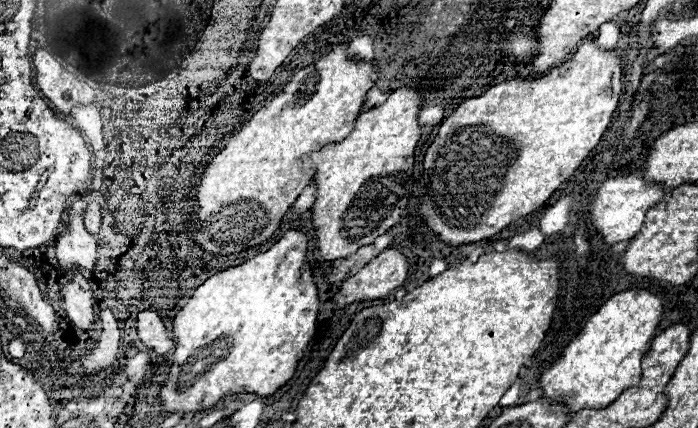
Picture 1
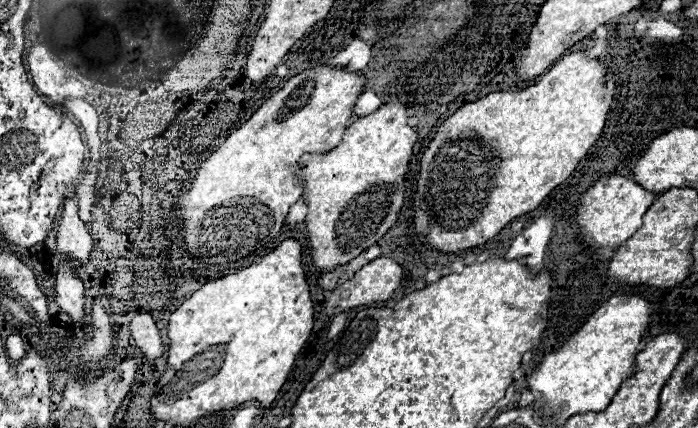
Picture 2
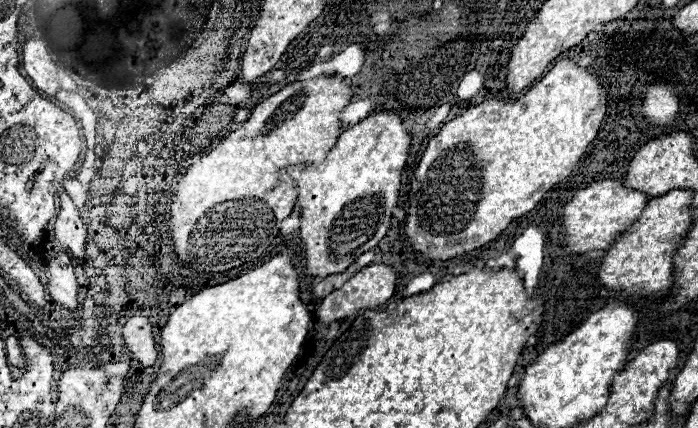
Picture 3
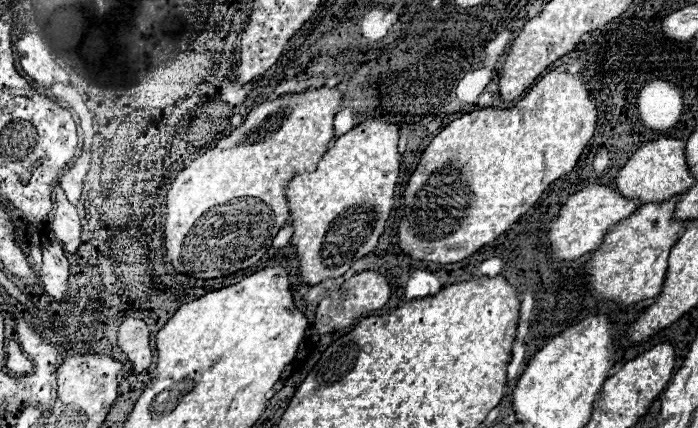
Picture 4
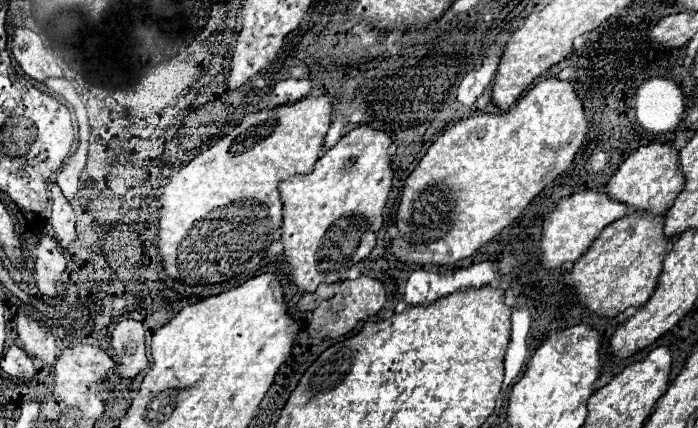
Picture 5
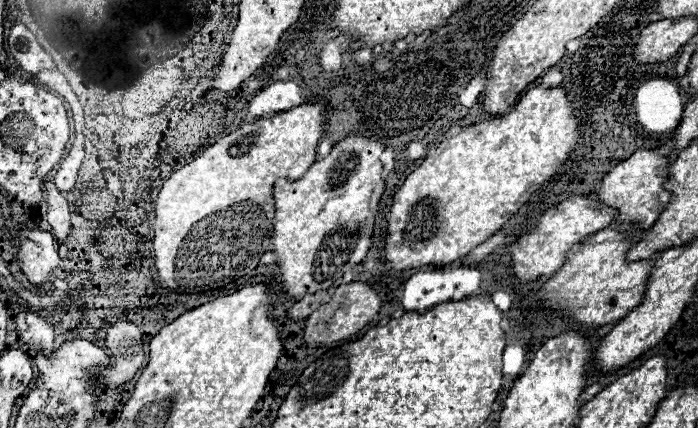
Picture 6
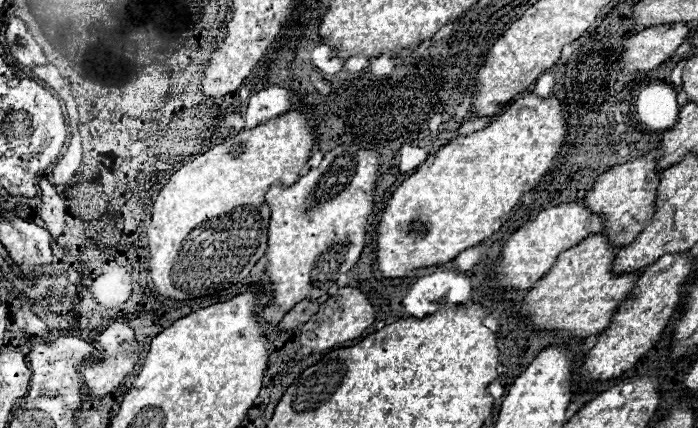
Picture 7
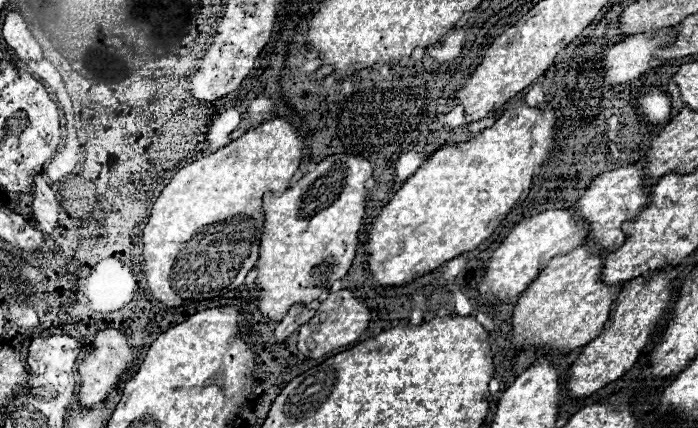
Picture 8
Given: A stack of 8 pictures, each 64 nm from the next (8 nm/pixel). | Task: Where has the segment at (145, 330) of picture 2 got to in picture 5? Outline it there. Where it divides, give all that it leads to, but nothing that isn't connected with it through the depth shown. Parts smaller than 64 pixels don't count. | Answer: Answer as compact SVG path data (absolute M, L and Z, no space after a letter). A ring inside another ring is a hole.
M122 320L112 330L112 348L116 352L116 374L118 378L134 378L148 368L144 326L136 320Z

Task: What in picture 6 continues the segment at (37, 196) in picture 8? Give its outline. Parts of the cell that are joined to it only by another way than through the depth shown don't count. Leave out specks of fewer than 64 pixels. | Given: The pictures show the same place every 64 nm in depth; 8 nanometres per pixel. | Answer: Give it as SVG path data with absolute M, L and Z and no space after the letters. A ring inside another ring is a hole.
M44 182L46 188L46 204L48 204L48 224L52 226L52 232L56 240L64 240L70 230L70 208L66 204L66 198L56 190L54 182Z

